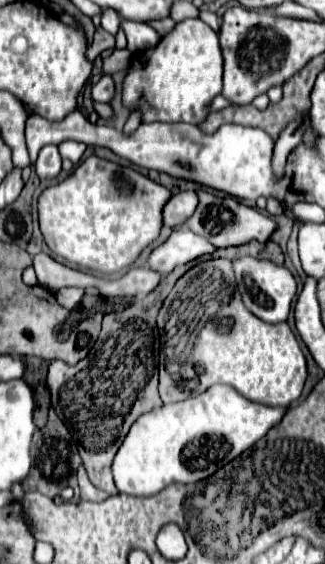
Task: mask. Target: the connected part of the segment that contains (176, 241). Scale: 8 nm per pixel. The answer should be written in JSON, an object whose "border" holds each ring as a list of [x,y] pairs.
{"border":[[[172,229],[170,237],[150,251],[148,267],[166,277],[176,265],[184,265],[200,255],[212,253],[214,245],[190,229]]]}

